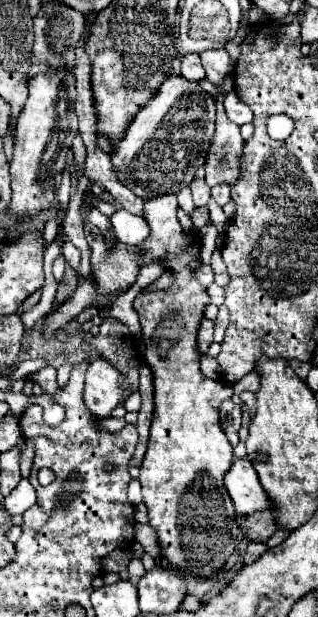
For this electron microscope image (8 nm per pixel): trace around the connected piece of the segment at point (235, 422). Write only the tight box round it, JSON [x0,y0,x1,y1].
[219,400,241,446]

